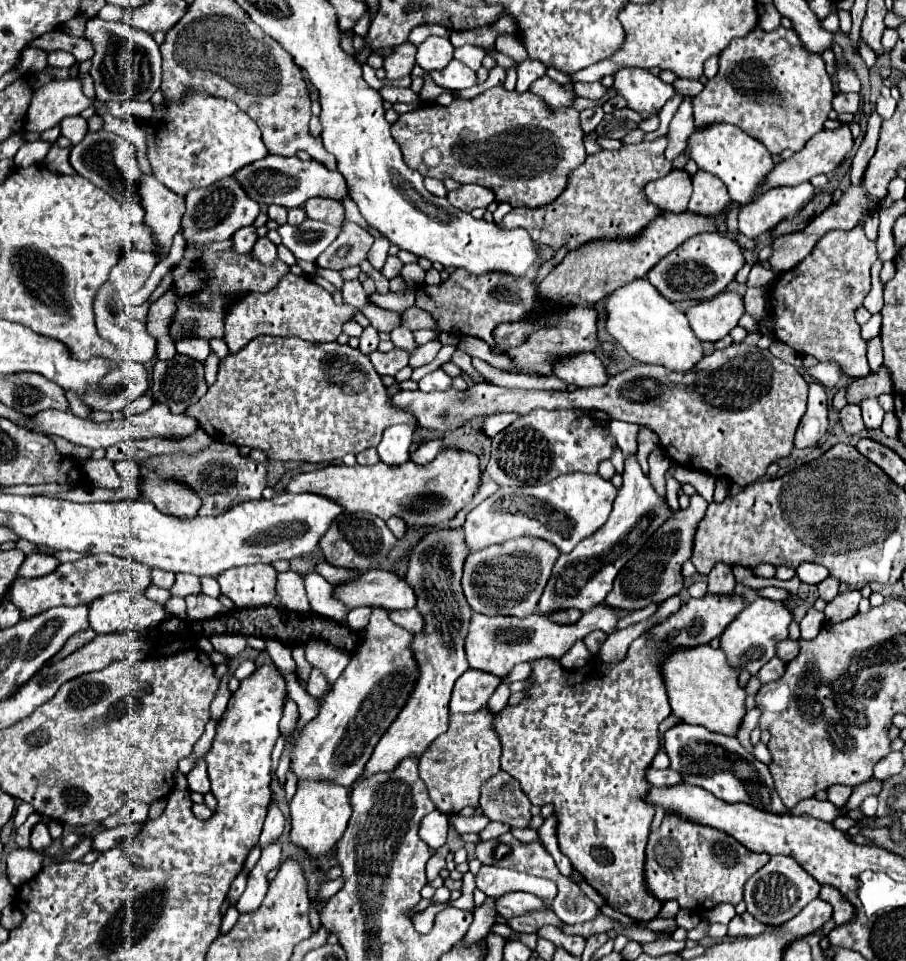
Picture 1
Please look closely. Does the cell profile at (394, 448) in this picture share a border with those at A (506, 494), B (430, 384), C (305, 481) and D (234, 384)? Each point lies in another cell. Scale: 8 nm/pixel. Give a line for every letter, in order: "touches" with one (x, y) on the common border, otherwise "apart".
A: apart
B: apart
C: touches (393, 465)
D: touches (392, 425)

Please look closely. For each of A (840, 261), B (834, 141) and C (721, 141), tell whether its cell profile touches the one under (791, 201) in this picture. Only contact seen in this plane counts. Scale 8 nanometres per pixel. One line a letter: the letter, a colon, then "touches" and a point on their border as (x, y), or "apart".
A: apart
B: touches (786, 185)
C: touches (752, 201)

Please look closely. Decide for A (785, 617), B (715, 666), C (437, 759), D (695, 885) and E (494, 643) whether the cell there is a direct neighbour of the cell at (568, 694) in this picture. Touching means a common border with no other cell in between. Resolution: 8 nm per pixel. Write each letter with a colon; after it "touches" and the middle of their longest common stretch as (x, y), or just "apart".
A: touches (732, 619)
B: touches (663, 676)
C: touches (499, 741)
D: touches (644, 873)
E: touches (545, 657)

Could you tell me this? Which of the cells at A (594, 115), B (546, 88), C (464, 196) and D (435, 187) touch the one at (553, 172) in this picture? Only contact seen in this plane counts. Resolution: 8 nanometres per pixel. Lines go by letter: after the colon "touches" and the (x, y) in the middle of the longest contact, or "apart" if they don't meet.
A: touches (580, 124)
B: touches (546, 103)
C: touches (483, 187)
D: touches (433, 178)

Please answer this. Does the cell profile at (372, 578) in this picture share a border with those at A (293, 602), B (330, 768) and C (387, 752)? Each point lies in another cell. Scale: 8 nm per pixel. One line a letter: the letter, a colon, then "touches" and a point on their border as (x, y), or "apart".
A: apart
B: touches (380, 607)
C: touches (412, 588)

